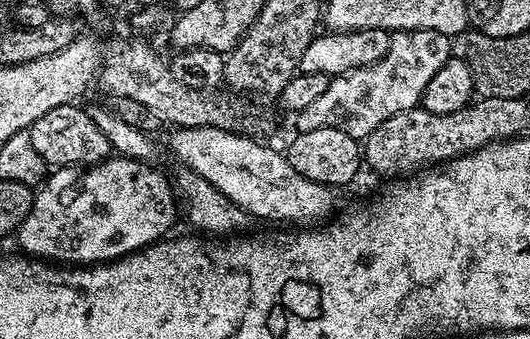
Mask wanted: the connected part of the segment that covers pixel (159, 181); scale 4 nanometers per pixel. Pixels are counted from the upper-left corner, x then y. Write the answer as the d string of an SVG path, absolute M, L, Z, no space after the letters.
M109 156L94 165L79 169L75 178L62 186L61 173L54 172L37 187L32 212L22 221L16 231L16 239L27 255L38 260L49 260L54 264L97 264L112 262L133 254L155 242L165 239L174 226L174 217L179 217L180 206L176 201L176 190L153 165L137 162L135 158Z

